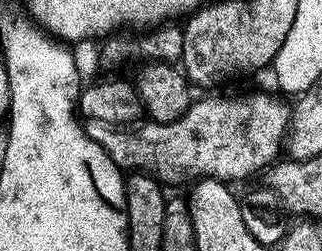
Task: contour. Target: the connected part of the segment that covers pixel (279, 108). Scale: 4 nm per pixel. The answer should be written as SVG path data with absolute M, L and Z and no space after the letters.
M253 94L249 99L198 97L174 123L145 120L140 124L112 126L91 118L84 127L87 136L95 140L122 171L138 170L165 184L194 176L234 184L261 169L262 173L280 155L277 154L280 150L282 153L289 132L291 106L281 98L273 94Z

